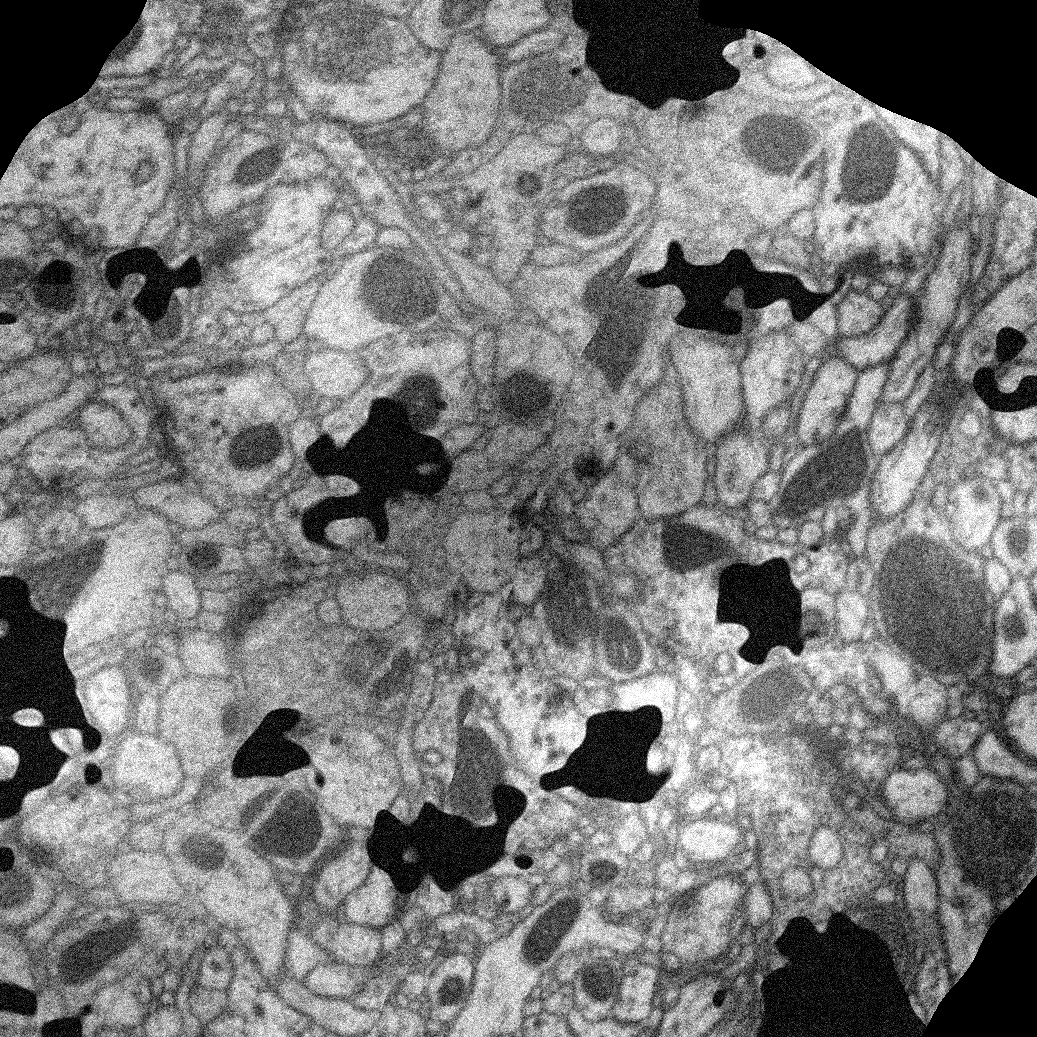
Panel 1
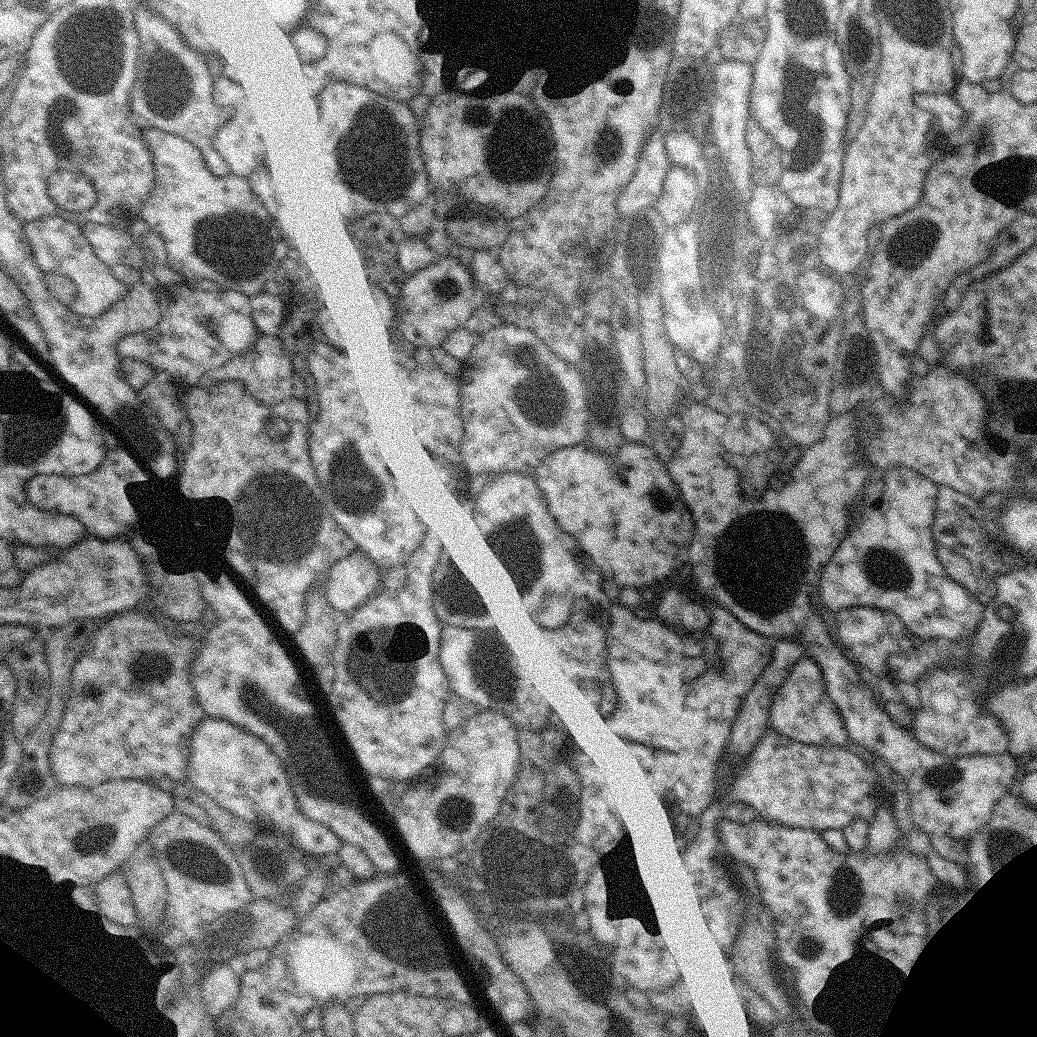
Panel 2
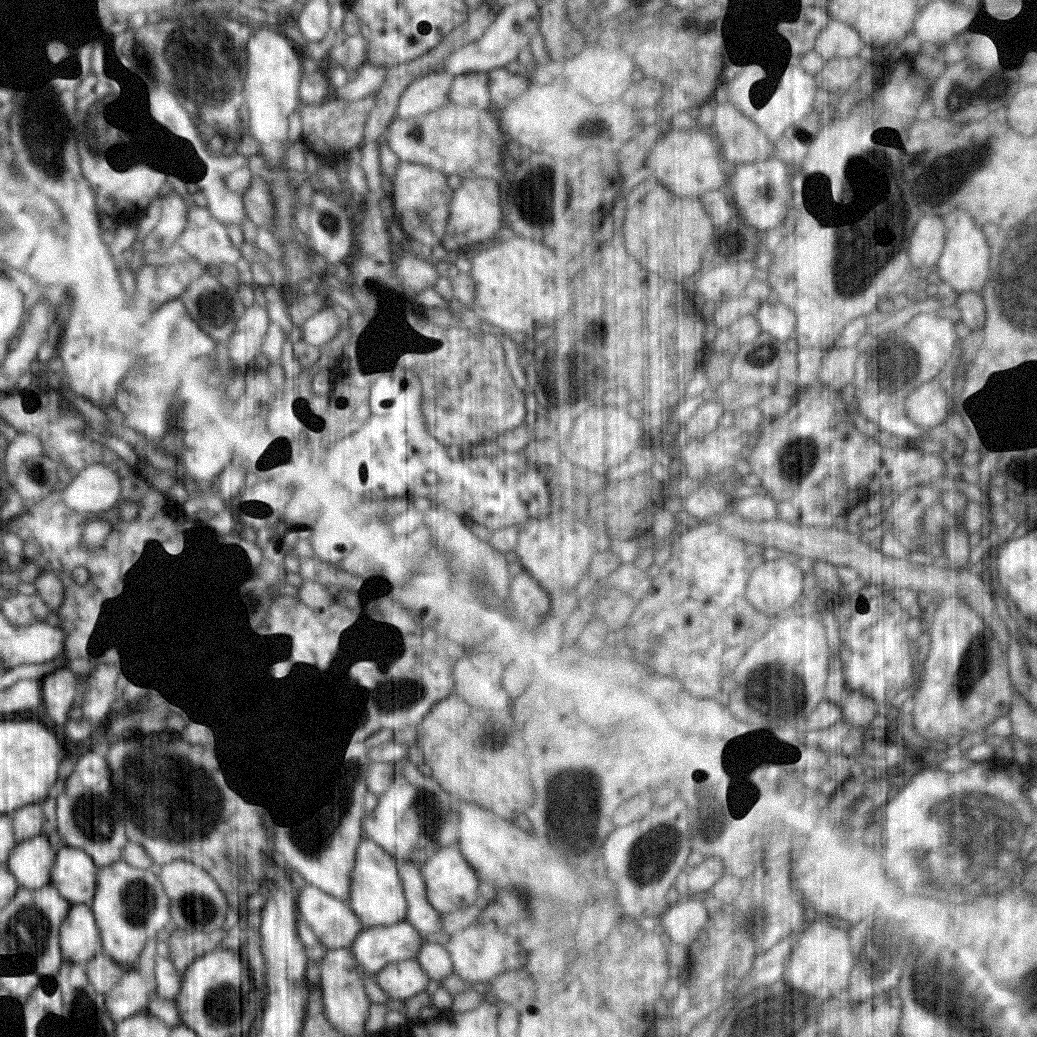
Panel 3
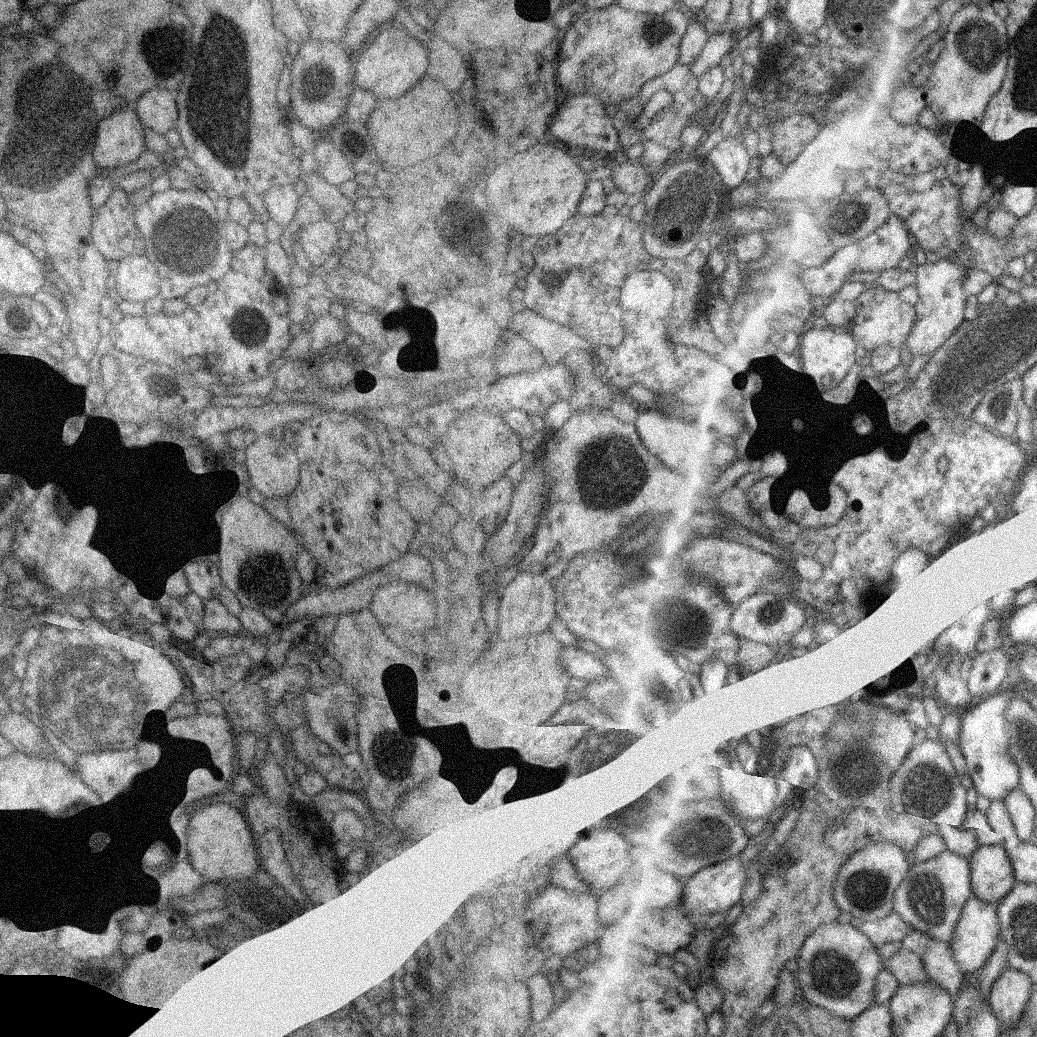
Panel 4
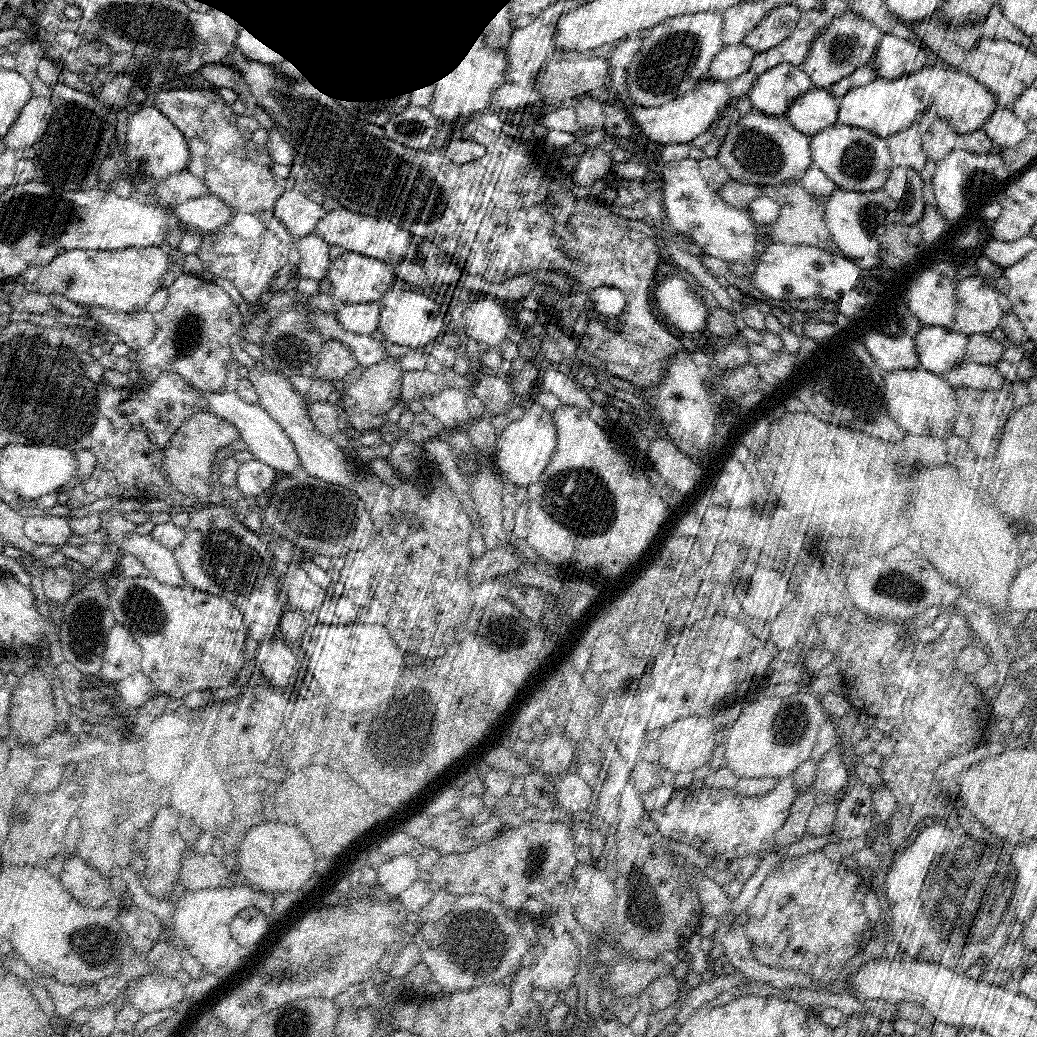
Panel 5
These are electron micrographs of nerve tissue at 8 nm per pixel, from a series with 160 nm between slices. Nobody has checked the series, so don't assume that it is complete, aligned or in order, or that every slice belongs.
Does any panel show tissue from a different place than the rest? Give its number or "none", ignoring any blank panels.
2

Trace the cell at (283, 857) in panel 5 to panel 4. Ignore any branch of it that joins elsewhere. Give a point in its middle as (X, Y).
(395, 61)

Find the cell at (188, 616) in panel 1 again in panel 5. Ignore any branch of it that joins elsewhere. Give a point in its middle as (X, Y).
(395, 875)

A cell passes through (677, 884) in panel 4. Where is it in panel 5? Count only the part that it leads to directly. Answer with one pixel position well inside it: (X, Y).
(940, 347)

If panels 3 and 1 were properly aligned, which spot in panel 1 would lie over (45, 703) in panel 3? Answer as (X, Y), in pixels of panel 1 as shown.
(966, 750)

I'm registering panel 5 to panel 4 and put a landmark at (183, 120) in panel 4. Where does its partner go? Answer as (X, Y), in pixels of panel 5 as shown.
(356, 1002)

